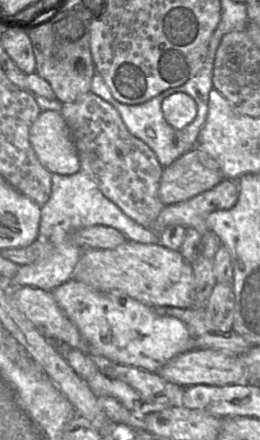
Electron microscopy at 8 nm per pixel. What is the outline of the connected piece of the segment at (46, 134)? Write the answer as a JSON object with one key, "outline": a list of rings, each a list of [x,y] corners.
{"outline":[[[41,111],[30,127],[29,141],[50,173],[72,175],[81,170],[77,149],[60,112]]]}

